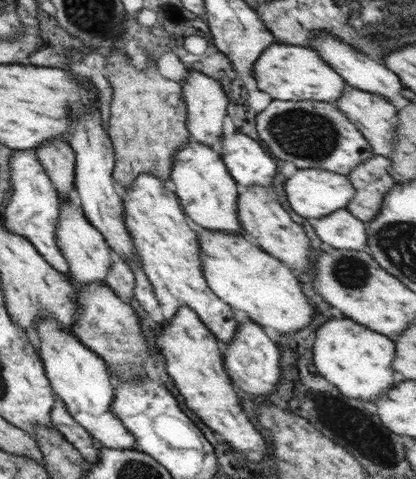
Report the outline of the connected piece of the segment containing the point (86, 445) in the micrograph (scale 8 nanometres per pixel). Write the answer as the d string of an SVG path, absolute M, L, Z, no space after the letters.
M55 400L54 408L50 412L50 419L53 427L70 444L73 444L74 448L79 450L88 462L97 463L99 461L99 447L96 447L98 443L83 426L74 421L74 418L68 413L66 406L60 400Z

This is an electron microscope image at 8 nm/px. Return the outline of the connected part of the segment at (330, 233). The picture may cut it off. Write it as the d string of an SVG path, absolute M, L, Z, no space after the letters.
M347 208L311 219L310 222L320 240L334 249L364 251L367 248L367 228Z

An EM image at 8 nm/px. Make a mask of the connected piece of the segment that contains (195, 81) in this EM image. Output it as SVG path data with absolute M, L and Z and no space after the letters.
M190 69L184 81L183 99L187 108L187 127L189 134L197 142L215 150L218 154L222 146L222 120L227 114L226 93L216 78L206 76L203 72Z

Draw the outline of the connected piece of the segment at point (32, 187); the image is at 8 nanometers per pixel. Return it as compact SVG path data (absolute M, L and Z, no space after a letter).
M33 149L11 150L9 166L12 196L1 213L5 227L30 241L46 262L49 262L59 273L68 273L69 262L66 262L55 237L60 197L54 183L46 174L43 164Z

